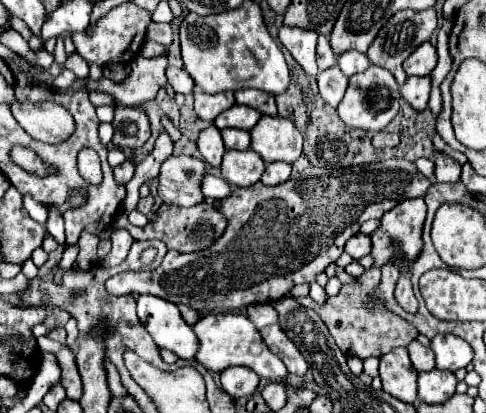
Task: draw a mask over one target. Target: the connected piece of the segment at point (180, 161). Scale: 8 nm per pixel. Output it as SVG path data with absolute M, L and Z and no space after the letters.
M185 155L169 157L167 161L163 161L161 171L159 171L159 197L161 197L161 201L163 203L177 203L183 207L191 207L195 203L201 203L203 195L201 195L199 185L201 185L203 173L205 173L205 163L201 159L185 157Z

